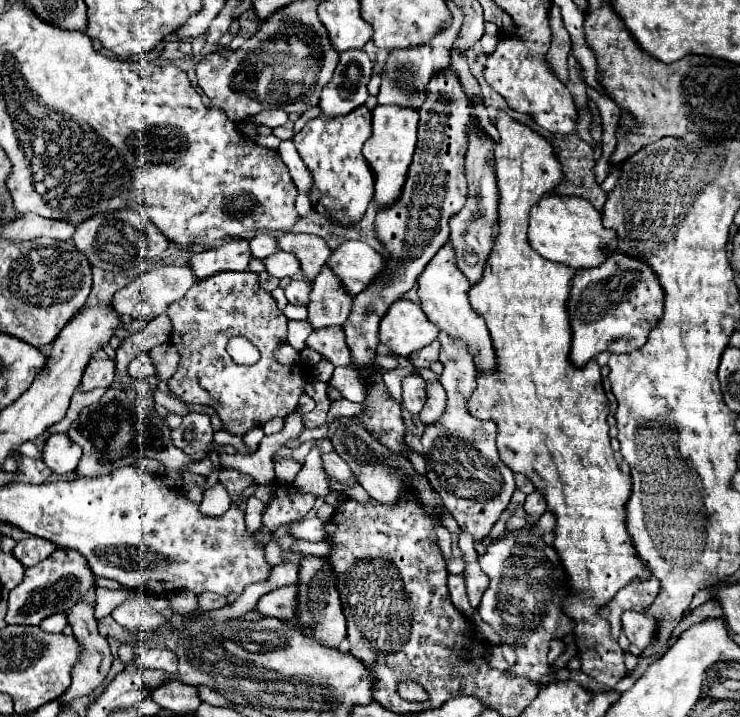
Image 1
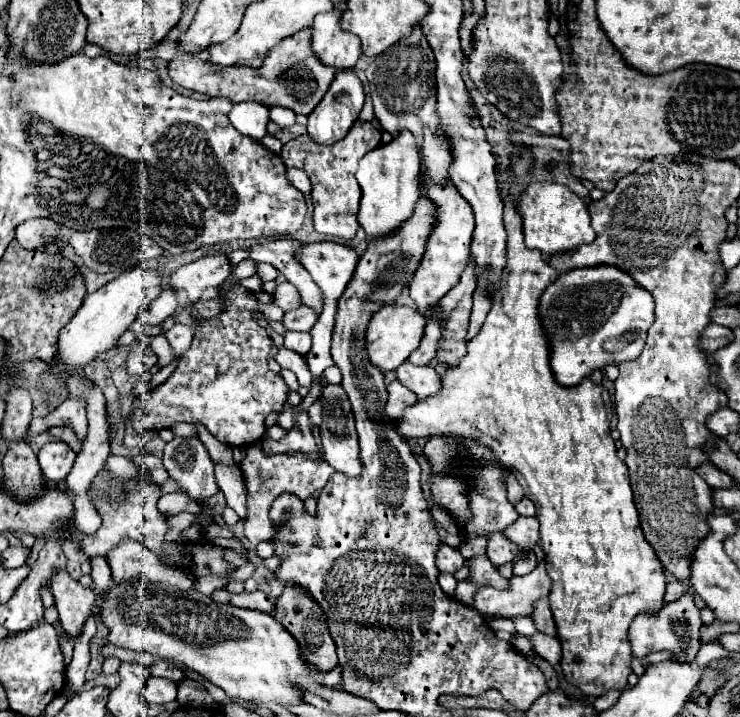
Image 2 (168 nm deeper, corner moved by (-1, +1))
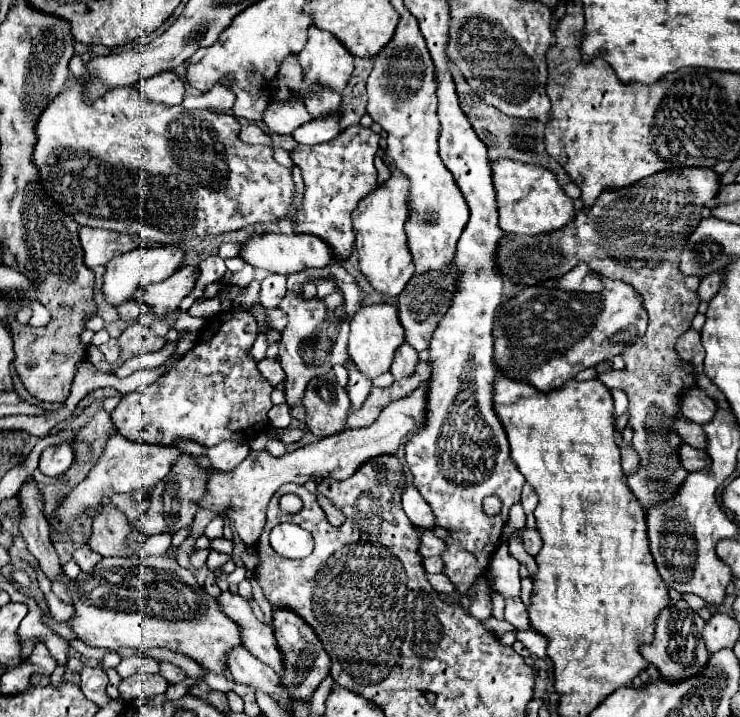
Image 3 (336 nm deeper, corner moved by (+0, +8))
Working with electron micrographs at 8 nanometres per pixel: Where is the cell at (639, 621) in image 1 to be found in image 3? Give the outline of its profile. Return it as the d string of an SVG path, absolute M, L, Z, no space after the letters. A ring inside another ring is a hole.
M678 599L676 607L670 605L666 609L662 609L662 613L658 615L658 621L656 621L654 639L652 639L652 643L642 643L640 653L644 655L644 659L648 663L654 663L658 667L660 675L666 679L678 681L684 677L698 675L698 673L702 673L702 669L710 657L710 653L704 645L706 641L702 637L704 625L706 625L706 621L694 609L690 609L684 599ZM674 637L676 637L676 643L670 643Z

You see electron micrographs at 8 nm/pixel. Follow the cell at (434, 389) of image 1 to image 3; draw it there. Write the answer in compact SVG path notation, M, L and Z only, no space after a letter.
M404 343L402 347L398 347L398 353L394 355L394 363L392 363L390 371L392 371L394 379L404 379L404 377L414 375L418 363L420 363L420 359L418 359L416 349L412 345Z

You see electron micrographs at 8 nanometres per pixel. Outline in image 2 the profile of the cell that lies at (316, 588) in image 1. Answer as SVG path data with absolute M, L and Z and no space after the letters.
M285 588L275 604L275 620L279 624L283 624L285 630L297 640L301 656L307 664L311 664L311 668L315 668L319 672L329 672L337 666L337 652L335 652L335 644L331 642L331 636L329 636L327 620L323 616L319 604L315 604L315 600L311 600L305 592L299 592L299 588Z

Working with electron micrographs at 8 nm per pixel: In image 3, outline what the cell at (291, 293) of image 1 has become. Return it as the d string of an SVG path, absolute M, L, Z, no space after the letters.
M268 275L268 277L262 281L260 303L262 303L266 309L278 307L278 303L282 301L284 295L286 295L286 277L282 277L282 275Z

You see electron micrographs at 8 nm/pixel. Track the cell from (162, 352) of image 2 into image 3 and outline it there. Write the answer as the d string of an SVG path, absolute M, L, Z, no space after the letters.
M182 265L174 275L170 275L166 281L142 287L136 293L136 299L150 305L151 312L157 316L150 328L159 336L166 337L168 325L166 315L180 305L180 301L194 289L198 279L198 267L194 265Z

